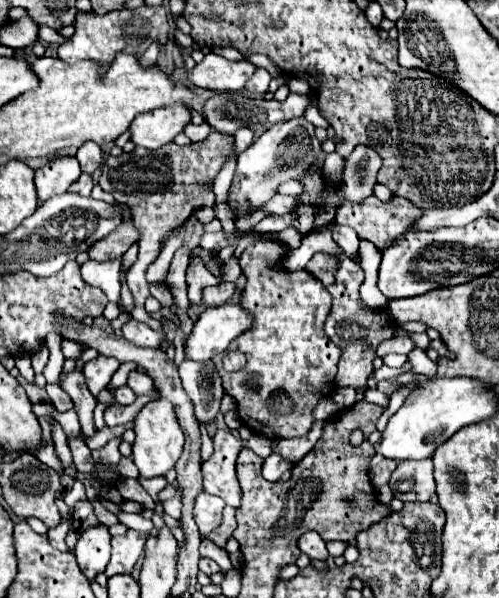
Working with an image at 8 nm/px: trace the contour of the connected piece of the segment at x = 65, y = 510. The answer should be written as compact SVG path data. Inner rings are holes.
M57 499L57 505L59 505L59 509L61 509L63 521L61 521L55 529L49 529L47 537L49 537L49 543L53 543L53 547L57 547L59 551L69 551L69 553L71 553L71 549L65 545L65 535L67 535L67 531L69 531L69 507L65 505L63 499Z

